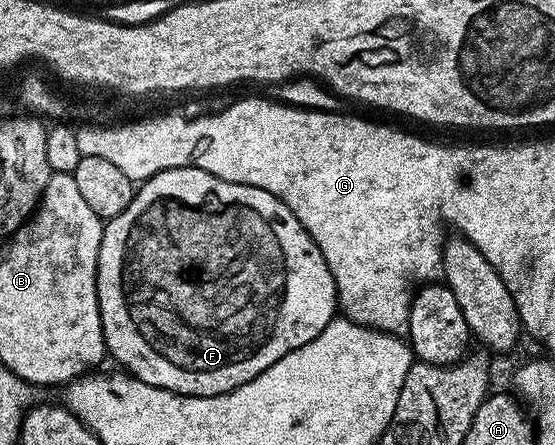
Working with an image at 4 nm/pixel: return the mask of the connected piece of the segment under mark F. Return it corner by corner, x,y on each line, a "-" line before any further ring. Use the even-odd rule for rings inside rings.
196,166
157,172
136,189
135,195
129,200
129,208
125,208
121,216
106,219
97,256
97,300
107,354
115,357
126,373
162,390
202,398
241,388
241,384
277,364
281,356
309,344
309,340
316,338
337,314
335,277
333,272
329,272
329,264
325,264
321,248
317,248
313,236
305,232
301,220
297,220
297,216
293,216
293,212
289,212
289,208
281,204
273,192
265,192
265,188
253,188
249,184
221,180

